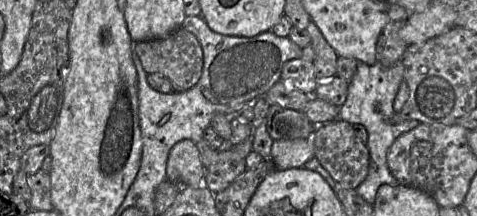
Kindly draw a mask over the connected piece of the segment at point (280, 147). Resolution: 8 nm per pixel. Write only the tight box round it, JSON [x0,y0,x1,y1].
[270,133,314,170]

